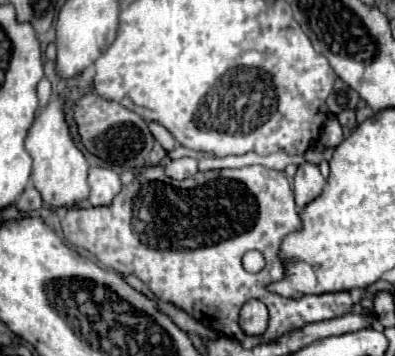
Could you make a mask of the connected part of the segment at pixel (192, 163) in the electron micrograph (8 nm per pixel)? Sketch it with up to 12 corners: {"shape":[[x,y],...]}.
{"shape":[[171,160],[165,174],[173,180],[185,180],[197,174],[197,160]]}

